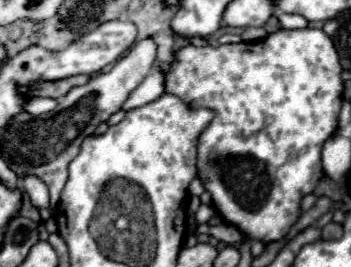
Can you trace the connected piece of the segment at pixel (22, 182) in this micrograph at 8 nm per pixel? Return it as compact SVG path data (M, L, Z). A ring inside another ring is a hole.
M22 176L18 180L18 186L30 196L32 204L36 208L46 208L48 206L48 186L36 178L36 176Z

